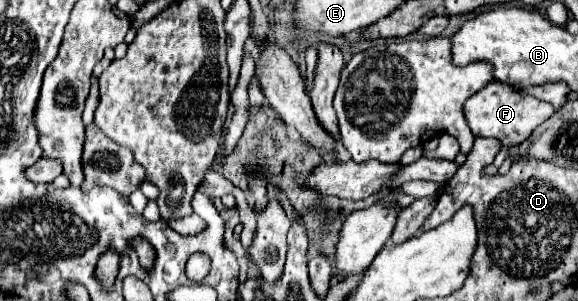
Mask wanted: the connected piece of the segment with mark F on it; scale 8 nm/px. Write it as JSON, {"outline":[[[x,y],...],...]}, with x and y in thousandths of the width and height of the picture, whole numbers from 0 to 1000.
{"outline":[[[865,272],[841,279],[830,306],[824,306],[817,326],[803,339],[803,392],[810,399],[817,445],[837,458],[858,458],[869,472],[869,485],[903,478],[920,445],[920,432],[931,425],[941,399],[948,399],[948,385],[955,379],[958,359],[948,339],[934,339],[931,326],[920,326],[917,312],[907,312]]]}

